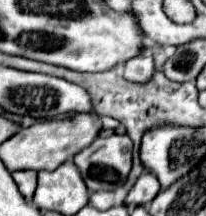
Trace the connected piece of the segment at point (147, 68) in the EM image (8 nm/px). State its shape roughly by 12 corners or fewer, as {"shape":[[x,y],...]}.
{"shape":[[149,53],[125,63],[123,77],[131,83],[147,83],[155,73]]}

